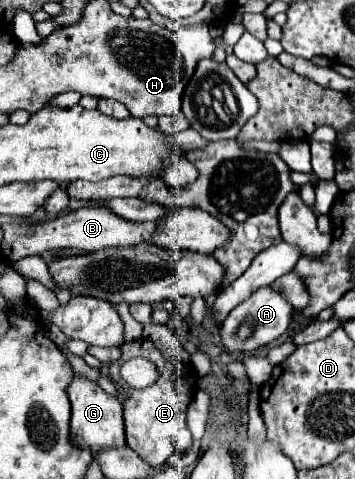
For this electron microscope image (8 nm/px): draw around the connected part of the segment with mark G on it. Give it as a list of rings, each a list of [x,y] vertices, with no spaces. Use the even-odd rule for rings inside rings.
[[[74,374],[70,386],[68,386],[68,398],[72,402],[72,442],[80,448],[88,446],[92,452],[102,450],[106,446],[122,446],[124,442],[124,418],[122,418],[122,404],[106,394],[94,380]]]

